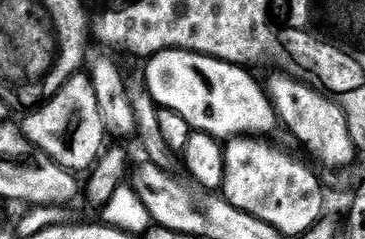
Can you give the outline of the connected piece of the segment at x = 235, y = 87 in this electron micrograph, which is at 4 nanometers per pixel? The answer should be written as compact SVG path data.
M163 50L160 54L152 54L146 59L147 74L145 74L146 90L151 94L152 100L159 108L164 110L172 110L177 112L177 116L181 116L181 120L185 120L185 124L191 126L192 131L201 134L212 134L220 140L230 140L236 136L263 136L266 135L266 130L271 130L277 126L277 115L274 106L271 105L271 100L266 89L259 87L259 82L254 78L250 69L242 66L235 66L232 62L223 62L219 58L211 58L208 54L195 54L192 50Z

